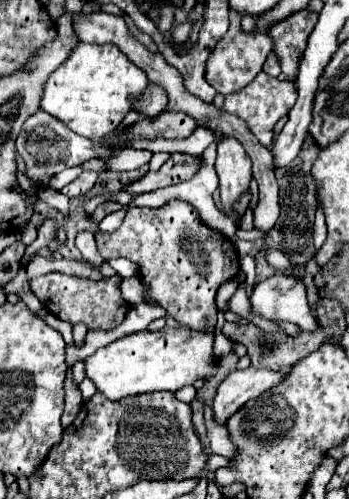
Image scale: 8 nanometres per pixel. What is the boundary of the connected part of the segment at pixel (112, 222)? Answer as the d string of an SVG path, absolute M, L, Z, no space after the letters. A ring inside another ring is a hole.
M123 208L123 210L119 210L119 212L113 212L113 214L109 214L109 216L105 216L105 218L103 218L103 222L99 224L99 230L101 230L101 232L111 234L111 232L115 232L115 230L121 226L123 218L125 218L125 208Z

